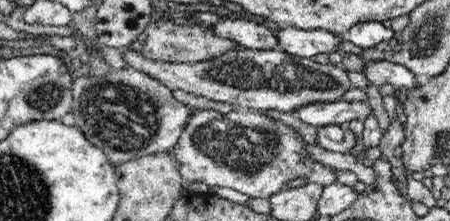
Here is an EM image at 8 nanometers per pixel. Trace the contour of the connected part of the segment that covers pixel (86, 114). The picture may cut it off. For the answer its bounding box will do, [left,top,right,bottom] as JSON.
[71,66,195,167]

